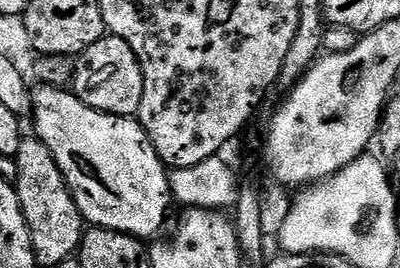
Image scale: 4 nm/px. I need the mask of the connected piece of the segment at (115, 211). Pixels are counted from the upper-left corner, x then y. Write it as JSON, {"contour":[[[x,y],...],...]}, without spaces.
{"contour":[[[46,85],[32,90],[31,115],[35,119],[34,134],[49,149],[49,153],[53,153],[71,196],[75,198],[77,209],[91,227],[120,231],[134,235],[140,241],[154,240],[160,234],[158,231],[167,219],[167,210],[173,207],[171,180],[168,168],[159,160],[157,149],[153,149],[138,118],[106,115],[103,111],[85,106],[70,90]]]}

